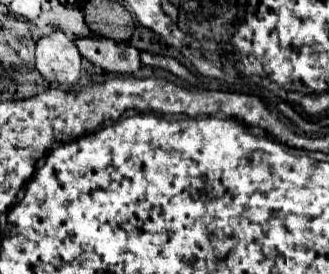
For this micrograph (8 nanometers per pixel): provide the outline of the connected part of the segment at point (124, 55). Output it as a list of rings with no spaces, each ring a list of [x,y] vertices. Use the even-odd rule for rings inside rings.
[[[80,37],[76,47],[82,57],[92,61],[110,73],[136,73],[140,69],[140,51],[126,43],[116,43],[112,39]]]

